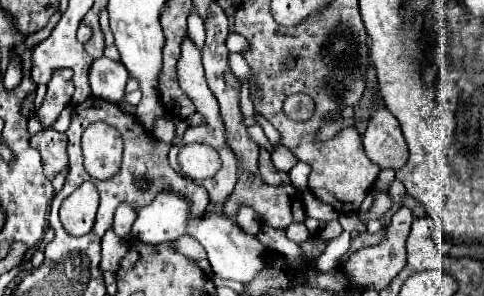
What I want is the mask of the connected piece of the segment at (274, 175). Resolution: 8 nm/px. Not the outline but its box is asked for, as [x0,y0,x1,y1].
[259,149,289,185]

